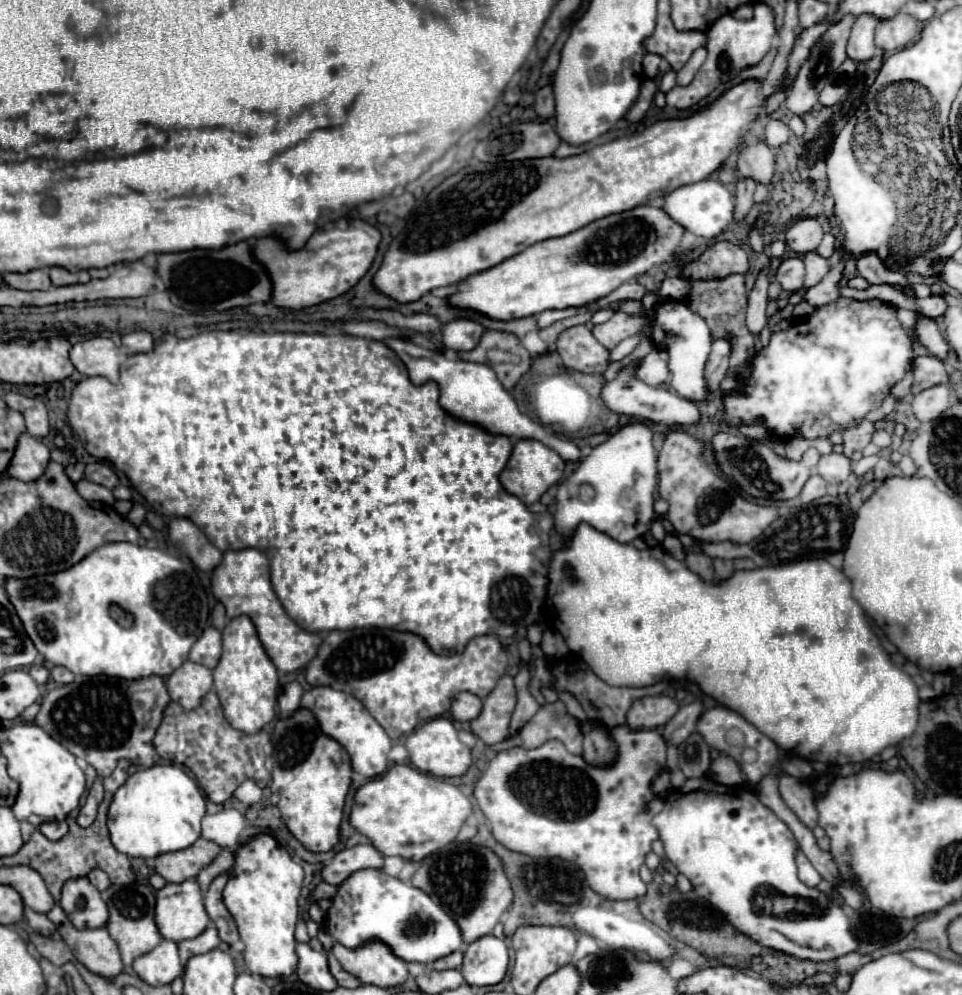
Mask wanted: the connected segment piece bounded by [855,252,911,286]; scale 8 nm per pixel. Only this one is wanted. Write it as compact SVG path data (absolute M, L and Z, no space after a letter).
M861 252L861 256L855 258L855 264L857 272L869 284L903 284L903 286L911 284L911 280L899 270L889 270L885 260L881 260L875 252Z

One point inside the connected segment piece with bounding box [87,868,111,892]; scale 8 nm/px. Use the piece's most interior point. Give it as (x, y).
(98, 877)

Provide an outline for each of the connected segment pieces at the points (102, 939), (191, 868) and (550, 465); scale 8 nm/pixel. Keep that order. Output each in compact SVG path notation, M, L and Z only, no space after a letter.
M55 906L47 916L57 926L57 932L71 948L73 956L91 972L101 974L105 978L113 978L123 972L117 942L109 936L109 932L105 932L105 928L73 928L61 906Z
M199 838L193 846L177 852L167 852L155 858L155 872L167 882L185 882L195 878L201 868L205 868L217 854L219 846L211 840Z
M517 440L513 446L513 452L511 452L511 458L509 458L505 470L501 472L499 480L509 494L523 494L517 498L529 506L529 504L537 502L553 484L557 484L561 480L563 468L565 468L565 462L555 450L547 448L545 444L541 444L537 440Z

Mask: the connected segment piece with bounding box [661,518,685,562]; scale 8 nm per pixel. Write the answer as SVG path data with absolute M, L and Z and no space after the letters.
M663 518L661 520L663 522L663 526L665 526L665 530L667 530L667 536L665 536L665 540L663 540L663 546L677 558L677 560L685 560L685 552L683 552L683 544L677 540L677 536L673 534L673 528L671 528L671 522L667 520L667 518Z

